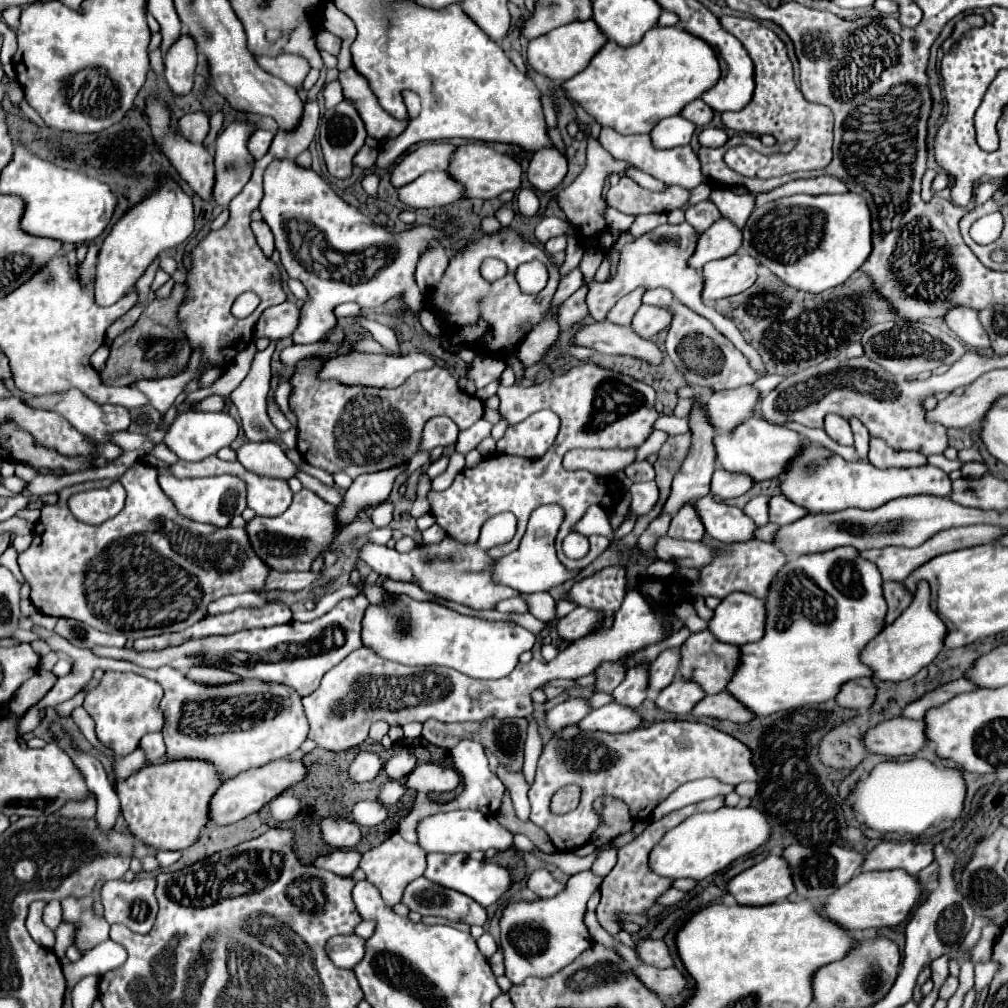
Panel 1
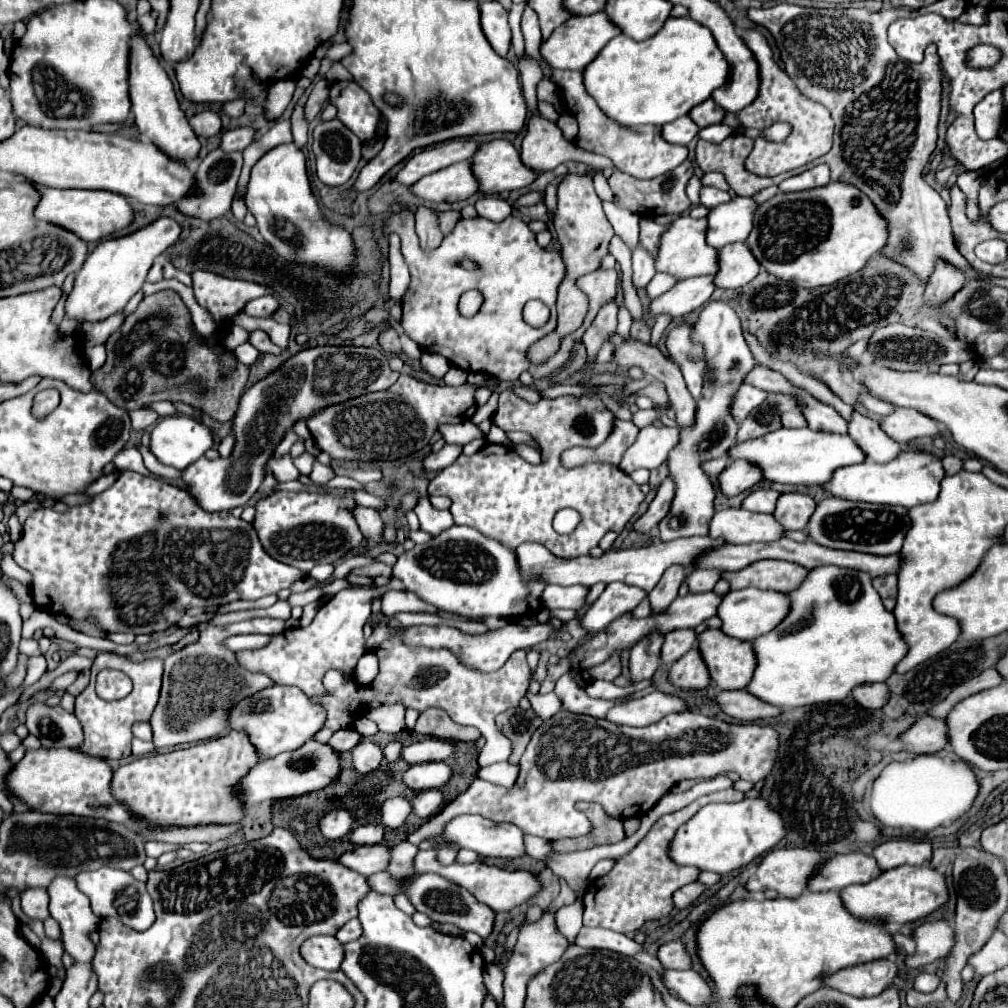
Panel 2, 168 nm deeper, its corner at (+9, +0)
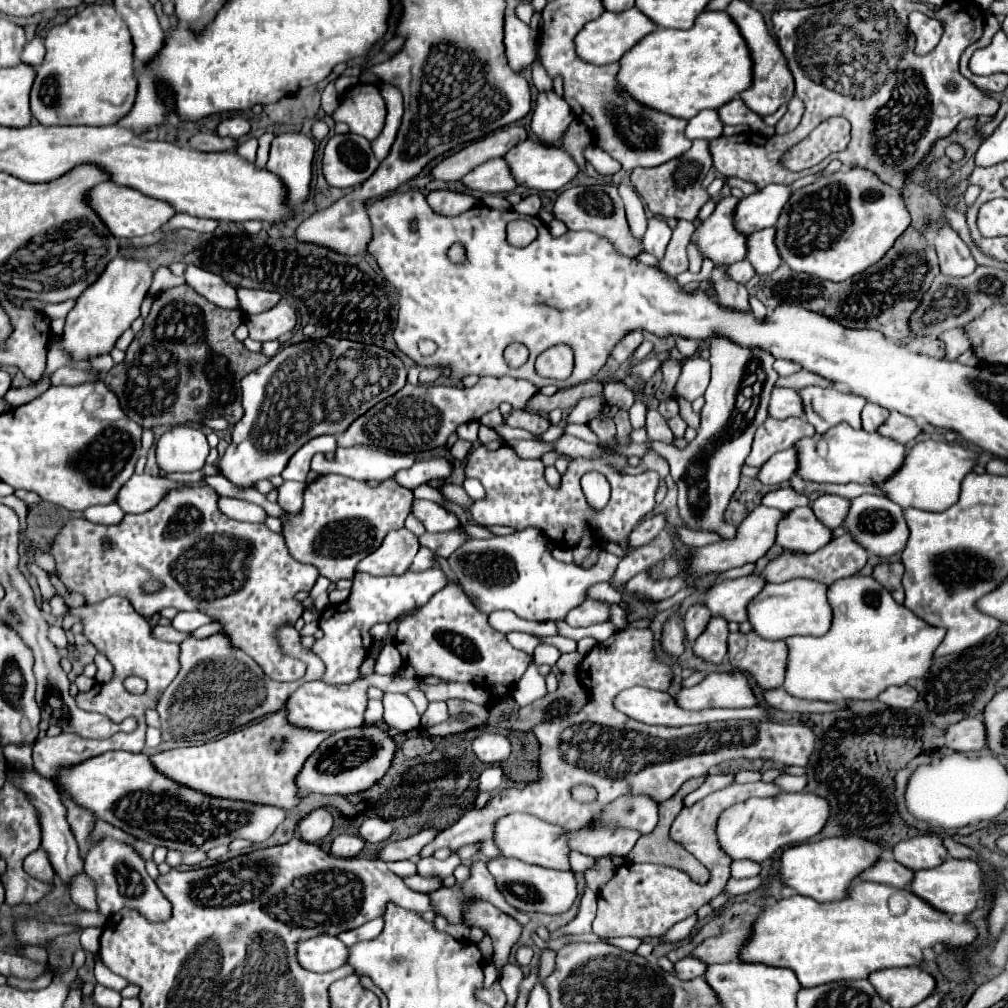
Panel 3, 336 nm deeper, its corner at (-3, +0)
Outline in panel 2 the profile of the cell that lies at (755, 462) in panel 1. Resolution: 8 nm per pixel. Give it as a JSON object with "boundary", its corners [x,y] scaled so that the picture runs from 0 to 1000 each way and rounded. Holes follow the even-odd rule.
{"boundary":[[[774,425],[756,435],[736,438],[724,446],[726,456],[742,456],[752,460],[758,466],[758,474],[764,478],[786,480],[786,482],[817,482],[823,478],[827,466],[843,460],[853,460],[859,456],[859,450],[841,431],[827,429],[806,429],[804,425],[784,427]]]}

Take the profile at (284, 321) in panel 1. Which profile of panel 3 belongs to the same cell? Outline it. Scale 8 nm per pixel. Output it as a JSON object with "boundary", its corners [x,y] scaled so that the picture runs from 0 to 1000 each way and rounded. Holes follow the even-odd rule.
{"boundary":[[[238,286],[236,288],[236,298],[238,298],[238,304],[244,312],[258,312],[258,310],[264,310],[264,308],[272,306],[278,298],[278,292],[264,290],[264,288]]]}

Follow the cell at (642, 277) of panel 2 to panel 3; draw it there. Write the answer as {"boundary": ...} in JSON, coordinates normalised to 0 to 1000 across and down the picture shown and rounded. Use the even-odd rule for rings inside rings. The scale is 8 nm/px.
{"boundary":[[[645,216],[643,218],[643,228],[641,228],[639,236],[637,236],[639,250],[643,250],[643,252],[651,254],[653,258],[657,258],[659,248],[661,248],[663,240],[665,240],[665,232],[667,232],[667,228],[661,224],[661,220]]]}

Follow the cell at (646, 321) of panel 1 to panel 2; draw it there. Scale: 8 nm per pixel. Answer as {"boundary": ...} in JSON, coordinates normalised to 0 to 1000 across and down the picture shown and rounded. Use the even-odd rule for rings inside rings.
{"boundary":[[[708,274],[681,276],[681,278],[673,280],[661,292],[649,296],[645,302],[645,312],[653,313],[653,312],[661,310],[667,315],[675,315],[675,313],[685,312],[687,308],[694,306],[698,300],[702,300],[708,288],[710,288]]]}

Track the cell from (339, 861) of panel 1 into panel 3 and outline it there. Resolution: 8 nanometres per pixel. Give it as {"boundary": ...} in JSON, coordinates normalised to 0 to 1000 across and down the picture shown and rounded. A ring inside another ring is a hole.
{"boundary":[[[419,823],[413,829],[407,829],[403,833],[395,833],[395,835],[387,835],[383,841],[379,841],[375,845],[375,851],[381,855],[393,855],[393,853],[405,853],[413,847],[417,847],[417,843],[427,835],[427,831],[431,831],[435,825],[433,823]]]}

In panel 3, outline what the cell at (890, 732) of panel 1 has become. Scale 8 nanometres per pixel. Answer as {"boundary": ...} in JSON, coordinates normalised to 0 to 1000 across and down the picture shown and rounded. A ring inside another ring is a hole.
{"boundary":[[[954,712],[952,716],[940,720],[937,726],[938,740],[946,746],[970,746],[978,738],[978,726],[972,712]]]}

